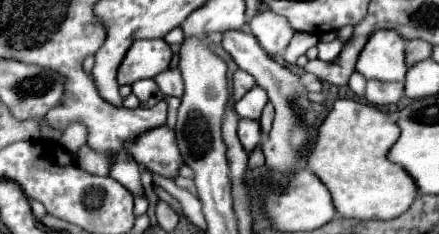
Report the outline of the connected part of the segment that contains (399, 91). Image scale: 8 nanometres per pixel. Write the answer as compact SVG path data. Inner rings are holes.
M368 80L366 84L366 100L374 106L396 104L402 94L404 94L404 84L402 82Z

